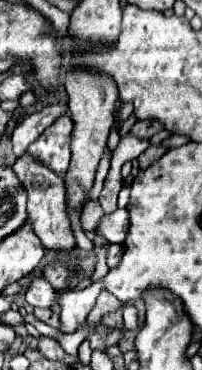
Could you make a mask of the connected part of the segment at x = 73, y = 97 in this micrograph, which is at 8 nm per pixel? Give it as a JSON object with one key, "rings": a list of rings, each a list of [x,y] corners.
{"rings":[[[73,73],[69,81],[65,81],[65,89],[69,95],[69,113],[73,119],[71,133],[71,163],[69,173],[65,173],[65,189],[67,189],[67,215],[81,209],[87,193],[95,183],[97,165],[105,153],[107,139],[113,127],[115,105],[117,105],[117,87],[113,81],[101,81],[101,77],[89,77],[89,73]]]}

